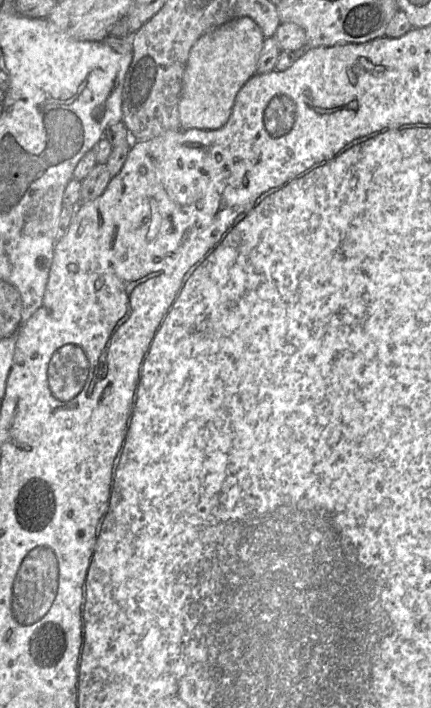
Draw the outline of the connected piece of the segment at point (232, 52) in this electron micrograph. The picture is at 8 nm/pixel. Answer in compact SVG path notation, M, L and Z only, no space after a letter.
M250 17L230 20L203 34L192 46L182 78L180 127L217 130L228 121L235 98L256 72L264 35Z

